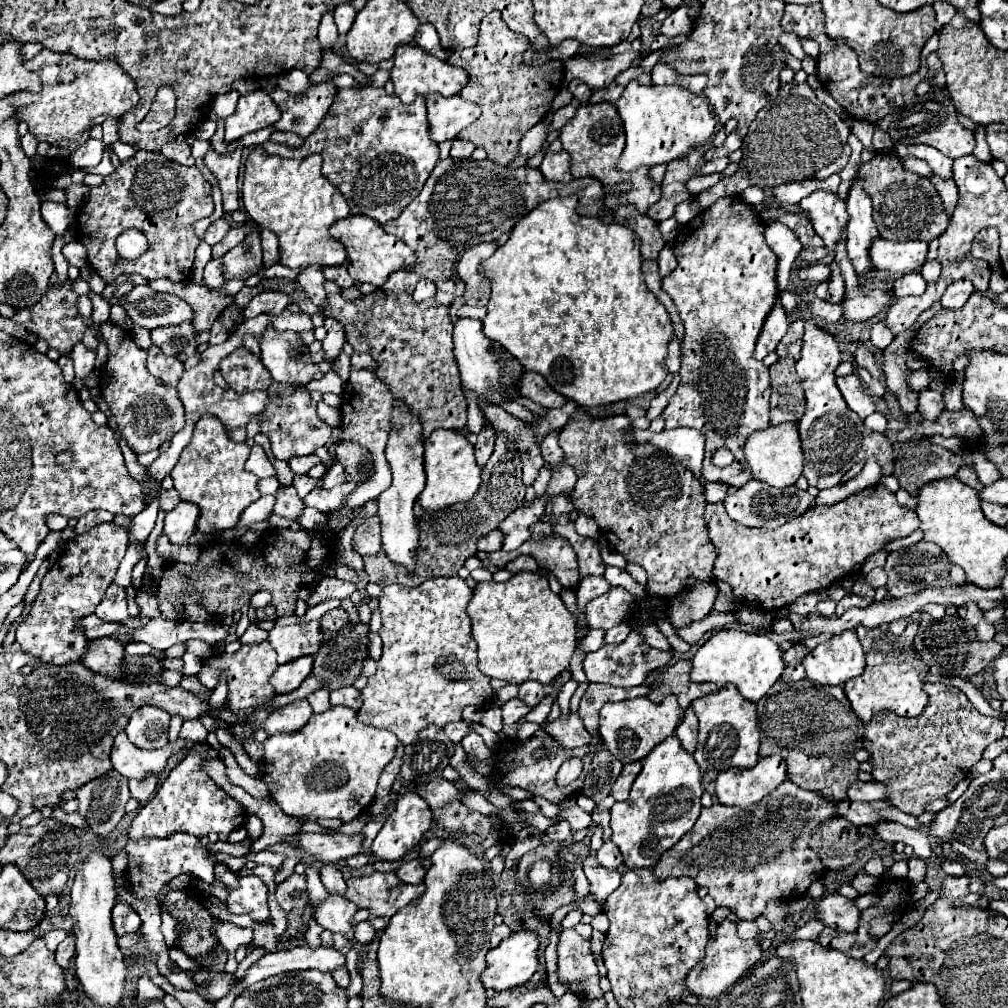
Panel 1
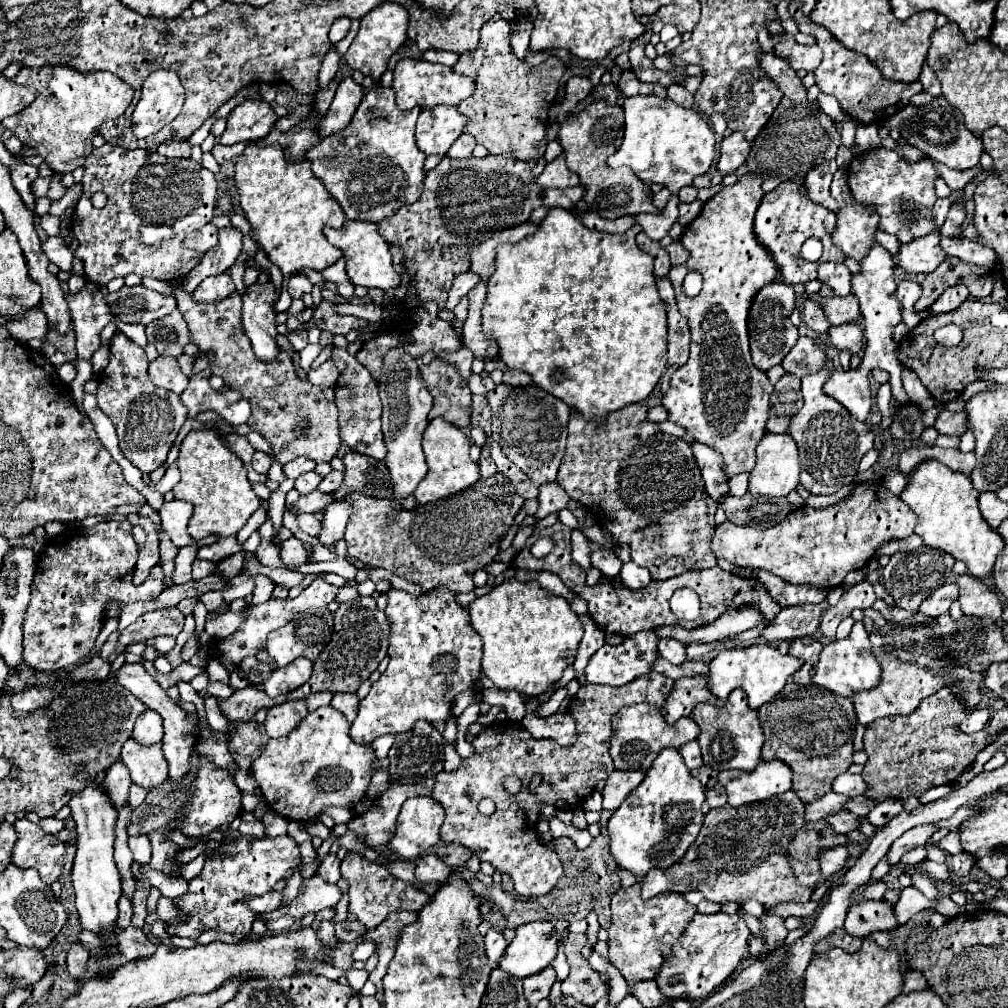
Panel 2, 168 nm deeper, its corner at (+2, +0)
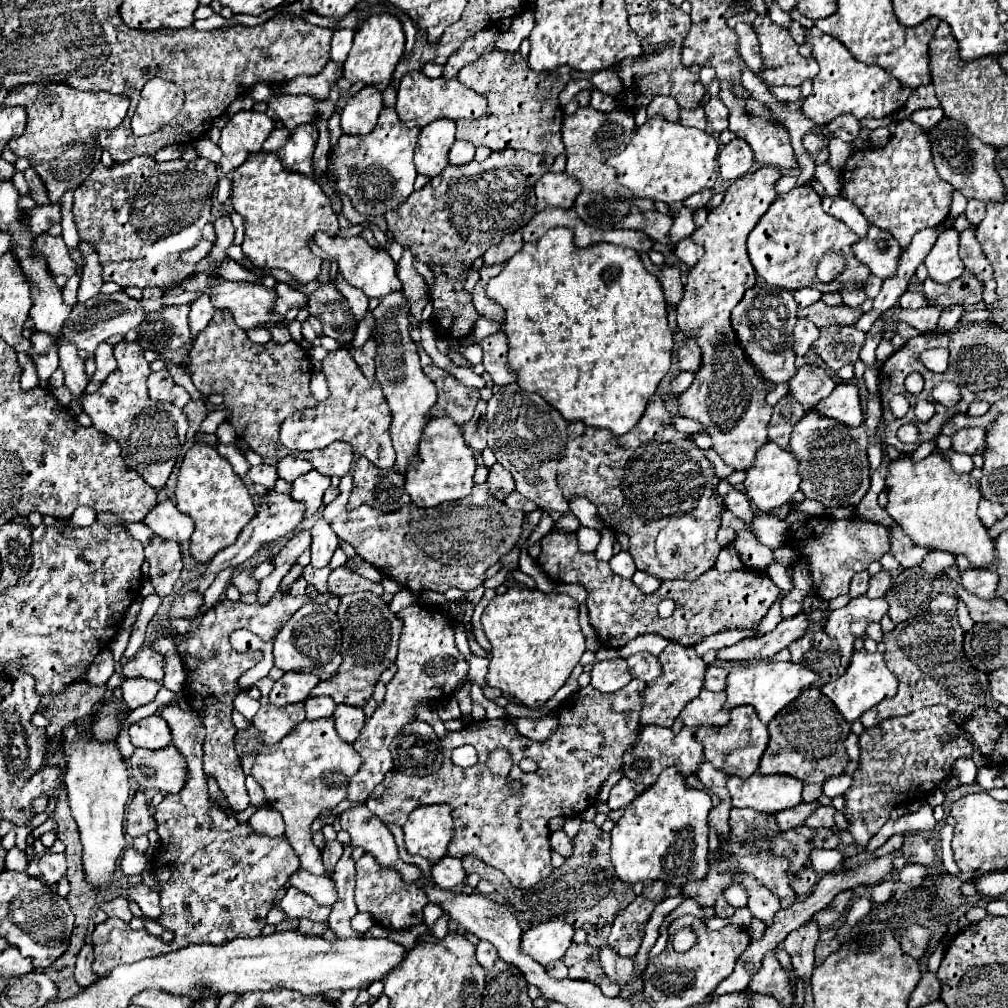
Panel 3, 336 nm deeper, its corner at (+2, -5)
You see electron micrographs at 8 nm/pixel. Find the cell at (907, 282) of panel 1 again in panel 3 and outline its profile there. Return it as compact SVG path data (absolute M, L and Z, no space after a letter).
M907 291L907 293L903 293L899 301L901 301L901 307L903 307L903 309L921 309L921 307L929 305L927 299L925 299L925 295L923 295L923 293L917 293L917 291Z

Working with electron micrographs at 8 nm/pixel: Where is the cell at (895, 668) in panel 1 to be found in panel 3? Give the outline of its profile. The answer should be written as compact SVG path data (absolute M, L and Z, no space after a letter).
M939 593L939 597L929 605L929 609L923 615L913 617L911 621L899 623L891 633L883 635L883 643L887 647L885 663L899 679L899 693L891 701L881 701L879 705L875 705L875 709L869 709L861 717L861 723L865 727L875 727L883 719L897 717L897 715L909 715L909 713L913 713L917 709L923 709L923 707L929 707L929 705L939 705L939 703L945 705L947 709L953 709L953 711L959 705L965 705L965 703L971 703L975 707L987 703L989 679L987 679L985 673L977 671L969 663L969 659L965 657L965 651L963 651L963 635L965 635L965 631L961 629L959 619L957 619L957 603L959 603L959 599L955 595Z

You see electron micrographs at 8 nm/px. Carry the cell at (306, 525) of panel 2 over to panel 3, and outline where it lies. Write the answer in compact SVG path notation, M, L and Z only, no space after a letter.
M319 519L313 529L313 543L311 543L311 565L313 567L327 567L337 545L339 545L339 537L335 535L335 531L331 529L331 523L325 519Z

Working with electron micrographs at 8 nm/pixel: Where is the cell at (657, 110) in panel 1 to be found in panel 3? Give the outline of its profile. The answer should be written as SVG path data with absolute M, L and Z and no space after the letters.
M653 117L635 131L635 137L625 151L607 159L607 165L617 171L619 183L631 189L633 195L651 201L675 203L685 201L703 189L713 189L715 181L719 179L717 153L719 143L713 135L671 123L663 117Z

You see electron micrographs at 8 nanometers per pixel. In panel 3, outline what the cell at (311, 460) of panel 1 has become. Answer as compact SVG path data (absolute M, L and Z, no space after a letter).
M283 457L277 461L277 471L279 471L279 477L285 479L287 483L293 483L299 475L311 471L313 465L309 461L303 461L303 459L297 459L297 457Z

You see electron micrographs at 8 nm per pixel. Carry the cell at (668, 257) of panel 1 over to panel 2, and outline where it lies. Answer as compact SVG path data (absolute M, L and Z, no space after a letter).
M679 242L671 244L671 246L667 248L667 252L669 252L669 256L671 256L671 266L679 266L679 264L683 264L685 258L687 258L687 250L685 250Z

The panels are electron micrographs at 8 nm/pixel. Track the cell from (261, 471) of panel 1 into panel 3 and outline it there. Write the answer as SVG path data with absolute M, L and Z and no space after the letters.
M255 465L255 467L249 467L247 477L251 479L251 483L263 485L265 489L275 489L277 469L273 465Z

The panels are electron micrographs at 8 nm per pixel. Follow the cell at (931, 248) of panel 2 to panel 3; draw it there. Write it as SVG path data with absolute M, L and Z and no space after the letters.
M945 229L939 235L925 265L935 283L951 283L963 275L965 265L959 257L959 233L955 229Z

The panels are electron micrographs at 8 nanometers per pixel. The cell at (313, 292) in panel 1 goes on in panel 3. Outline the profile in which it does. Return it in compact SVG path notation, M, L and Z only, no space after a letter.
M277 283L275 293L277 293L277 301L275 301L275 305L271 307L273 313L285 315L293 305L307 301L307 295L303 295L301 291L295 291L295 289L293 289L291 285L287 285L287 283Z

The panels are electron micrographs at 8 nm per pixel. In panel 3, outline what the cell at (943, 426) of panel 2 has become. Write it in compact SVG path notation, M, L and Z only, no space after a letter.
M967 427L967 429L959 429L953 435L953 451L957 453L967 453L967 455L975 455L975 453L983 453L987 449L987 441L985 441L985 431L979 427Z

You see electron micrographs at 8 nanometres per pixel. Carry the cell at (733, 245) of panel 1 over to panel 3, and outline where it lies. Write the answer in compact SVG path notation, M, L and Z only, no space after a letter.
M761 167L755 173L743 175L727 191L717 209L709 211L707 223L697 227L691 239L705 247L701 261L689 271L685 283L685 297L677 305L677 327L685 335L697 337L697 345L703 351L703 365L695 373L693 385L679 395L679 413L705 425L707 435L715 443L719 457L737 471L747 471L759 447L767 443L767 425L773 415L773 407L765 401L765 389L761 377L745 361L739 347L737 333L731 327L731 309L743 299L743 293L757 281L757 273L747 257L747 235L767 213L777 199L775 183L781 171L777 167Z

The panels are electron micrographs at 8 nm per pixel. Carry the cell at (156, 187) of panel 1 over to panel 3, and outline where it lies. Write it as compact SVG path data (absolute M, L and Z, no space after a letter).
M135 157L127 163L115 163L113 167L105 167L103 163L99 163L93 173L89 175L89 179L79 187L75 189L75 201L73 201L73 217L75 217L75 223L77 223L77 229L79 229L79 237L85 239L85 241L91 241L97 249L99 249L99 259L101 259L101 265L103 265L103 281L113 281L121 287L165 287L165 285L171 285L171 283L179 283L187 277L193 275L195 271L195 265L187 265L183 261L179 261L179 253L185 251L185 249L191 249L195 247L199 241L201 241L201 231L205 227L205 223L211 221L211 197L213 197L213 189L217 185L217 179L219 179L219 173L217 173L217 165L209 159L195 159L195 161L183 161L183 159L175 159L175 161L167 161L167 163L157 163L153 157Z

